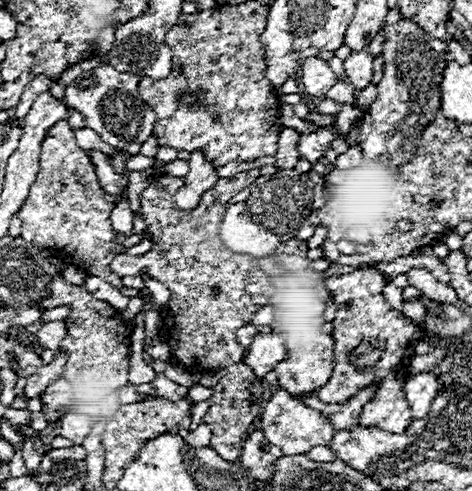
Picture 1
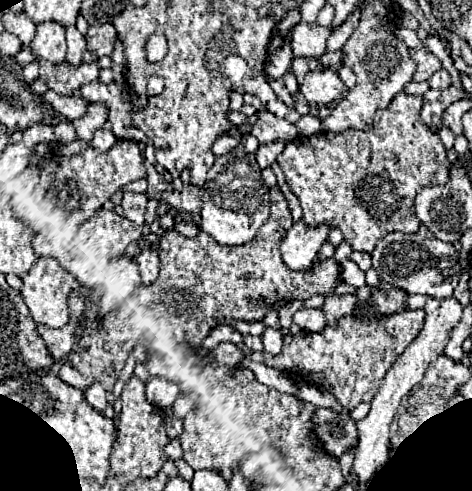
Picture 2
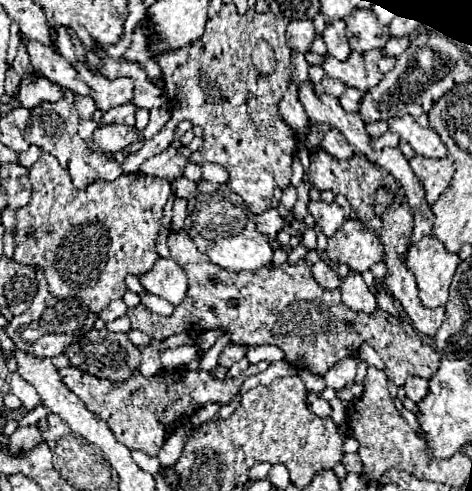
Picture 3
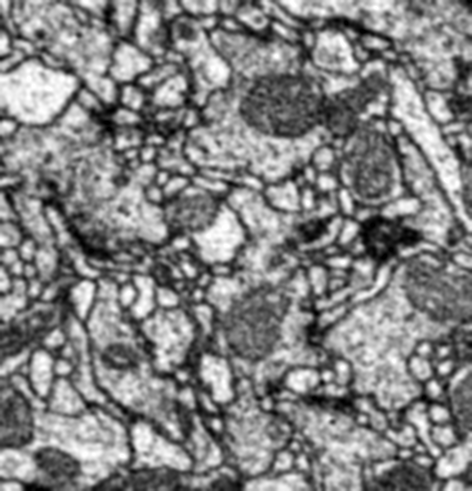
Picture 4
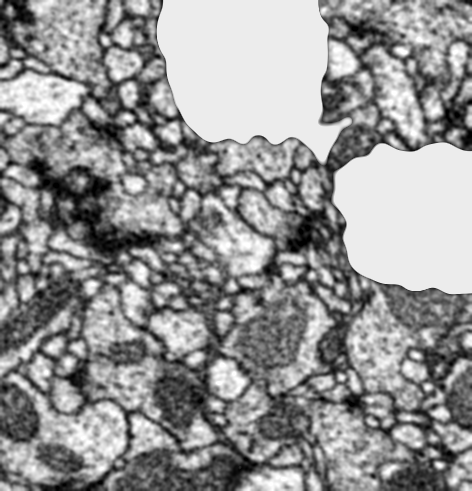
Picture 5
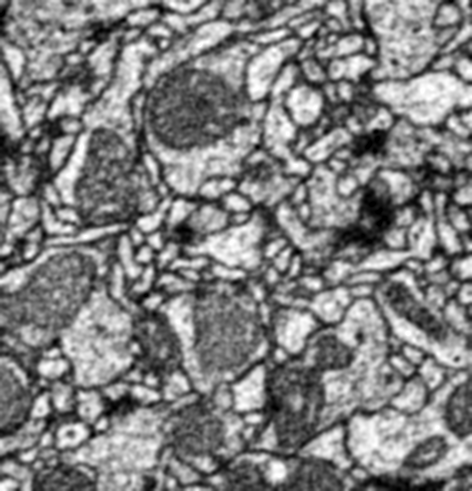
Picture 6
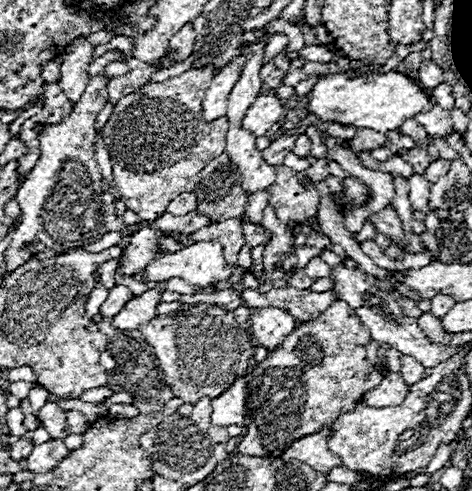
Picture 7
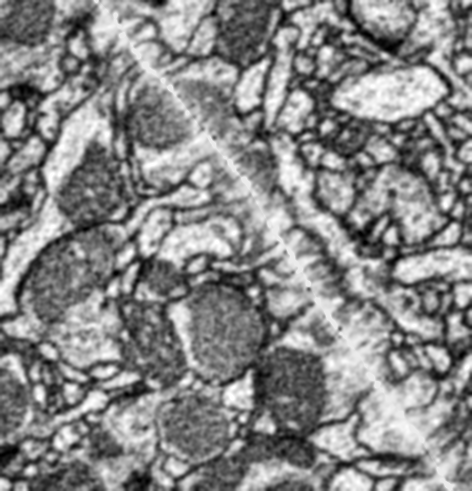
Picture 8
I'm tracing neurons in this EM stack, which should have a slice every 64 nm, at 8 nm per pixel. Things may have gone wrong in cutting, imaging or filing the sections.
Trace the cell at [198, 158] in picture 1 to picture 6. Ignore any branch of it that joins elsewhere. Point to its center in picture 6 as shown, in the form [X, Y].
[182, 208]

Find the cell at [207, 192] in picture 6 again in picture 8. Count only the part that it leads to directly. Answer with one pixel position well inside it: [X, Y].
[201, 176]

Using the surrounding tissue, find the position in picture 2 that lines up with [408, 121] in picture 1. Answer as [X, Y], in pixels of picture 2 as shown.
[236, 26]

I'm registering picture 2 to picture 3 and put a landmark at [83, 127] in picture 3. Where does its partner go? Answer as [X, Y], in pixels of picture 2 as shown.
[348, 74]

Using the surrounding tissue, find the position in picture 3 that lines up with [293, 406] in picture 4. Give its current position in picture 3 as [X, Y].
[367, 382]

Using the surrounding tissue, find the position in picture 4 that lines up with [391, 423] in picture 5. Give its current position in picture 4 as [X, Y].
[383, 423]

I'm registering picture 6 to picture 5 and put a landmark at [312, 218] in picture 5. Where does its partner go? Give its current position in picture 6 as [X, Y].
[154, 221]

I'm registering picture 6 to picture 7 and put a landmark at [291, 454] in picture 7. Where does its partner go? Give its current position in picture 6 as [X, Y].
[311, 453]

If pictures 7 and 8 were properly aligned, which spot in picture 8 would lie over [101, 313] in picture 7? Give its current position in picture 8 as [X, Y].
[121, 287]

